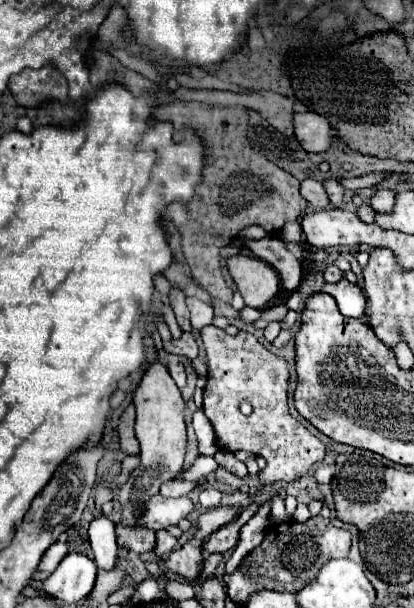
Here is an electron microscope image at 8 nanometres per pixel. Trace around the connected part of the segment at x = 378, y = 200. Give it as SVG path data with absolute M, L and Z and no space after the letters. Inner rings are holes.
M381 188L375 192L375 196L371 198L371 206L375 208L375 212L383 212L389 210L395 204L396 193L391 188Z

